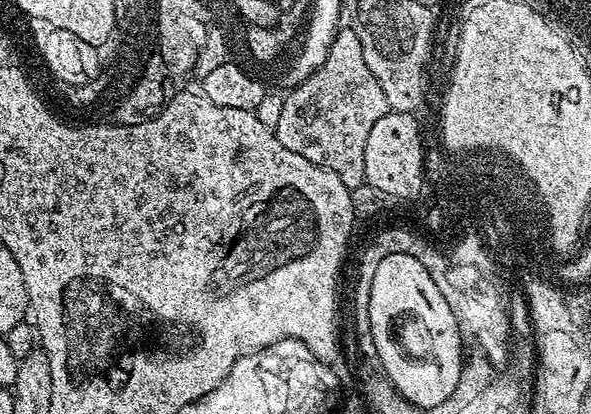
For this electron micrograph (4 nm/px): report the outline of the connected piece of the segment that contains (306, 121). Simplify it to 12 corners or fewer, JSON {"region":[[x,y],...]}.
{"region":[[352,25],[285,94],[277,139],[366,185],[371,128],[390,113]]}

